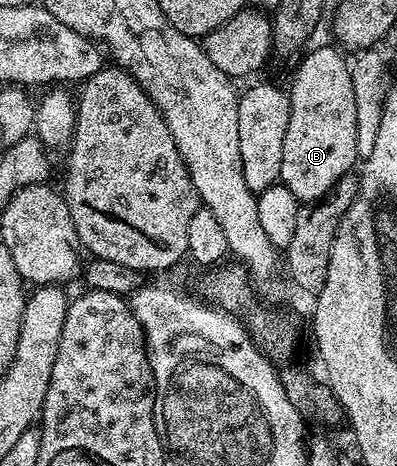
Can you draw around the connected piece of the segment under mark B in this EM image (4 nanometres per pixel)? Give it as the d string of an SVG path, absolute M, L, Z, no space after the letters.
M328 44L307 50L292 77L290 127L286 127L286 140L282 142L280 181L302 203L315 203L325 197L338 179L353 172L352 164L358 161L352 70L346 57L344 61L345 54L336 49Z

